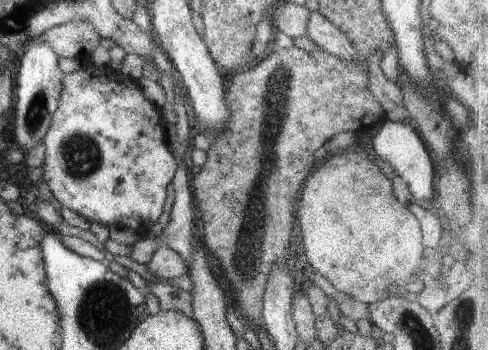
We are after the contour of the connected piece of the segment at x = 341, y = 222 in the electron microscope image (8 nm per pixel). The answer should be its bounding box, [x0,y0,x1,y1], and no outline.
[296,150,428,305]

